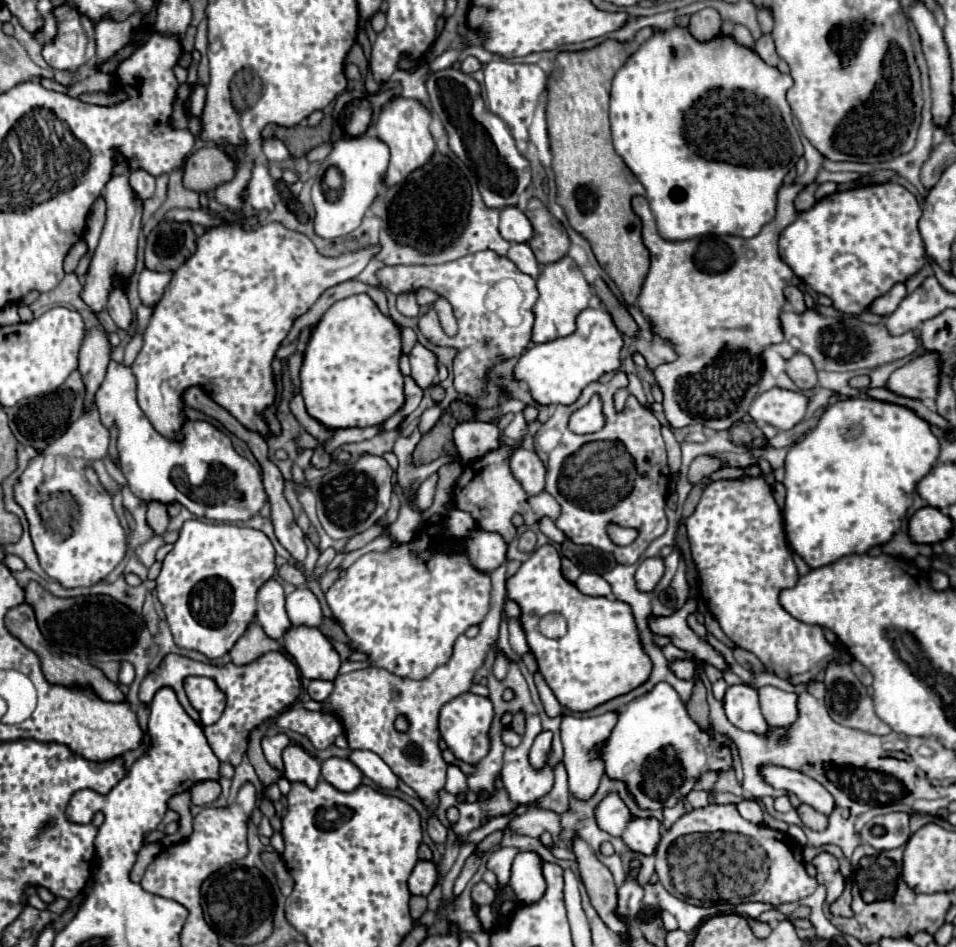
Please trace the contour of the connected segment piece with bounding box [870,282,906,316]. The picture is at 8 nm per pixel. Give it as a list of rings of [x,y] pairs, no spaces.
[[[898,282],[898,284],[894,284],[894,288],[888,294],[880,296],[878,300],[874,300],[874,304],[870,306],[870,312],[888,316],[890,312],[894,312],[898,308],[898,304],[904,300],[904,296],[906,296],[906,284]]]

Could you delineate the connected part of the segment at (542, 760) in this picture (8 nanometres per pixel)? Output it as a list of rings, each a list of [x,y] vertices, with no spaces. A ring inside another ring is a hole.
[[[542,732],[532,750],[530,750],[530,764],[534,768],[542,768],[548,762],[548,754],[550,754],[550,742],[552,742],[552,732]]]

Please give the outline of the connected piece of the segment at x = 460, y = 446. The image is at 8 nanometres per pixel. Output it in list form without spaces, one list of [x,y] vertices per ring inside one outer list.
[[[462,422],[454,428],[454,444],[462,464],[470,464],[500,446],[500,430],[488,422]]]

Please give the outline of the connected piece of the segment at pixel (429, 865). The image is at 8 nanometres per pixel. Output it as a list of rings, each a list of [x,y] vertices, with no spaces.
[[[418,860],[418,864],[414,866],[414,870],[408,878],[408,888],[412,894],[428,896],[436,884],[436,878],[438,878],[436,864],[430,860]]]

